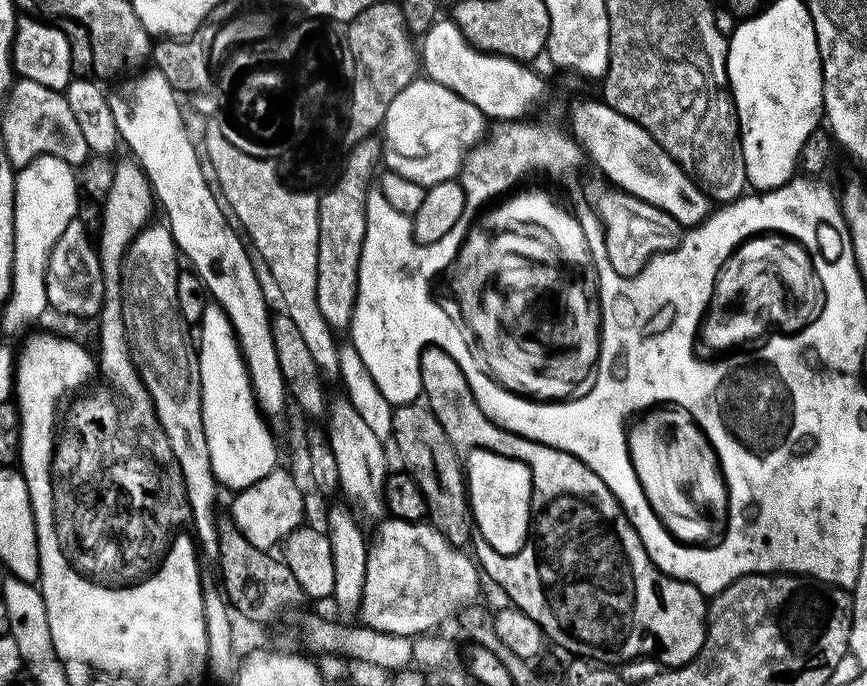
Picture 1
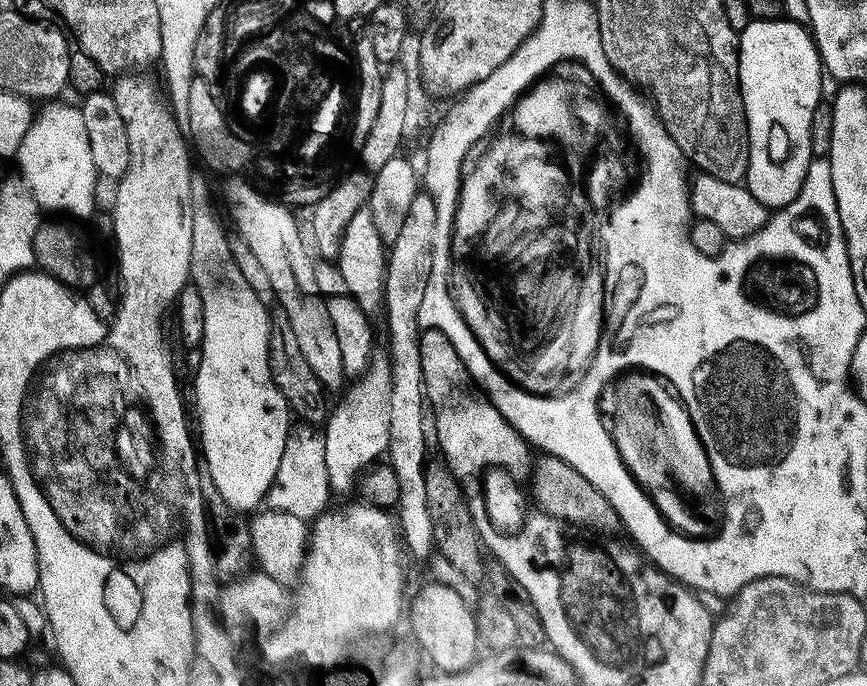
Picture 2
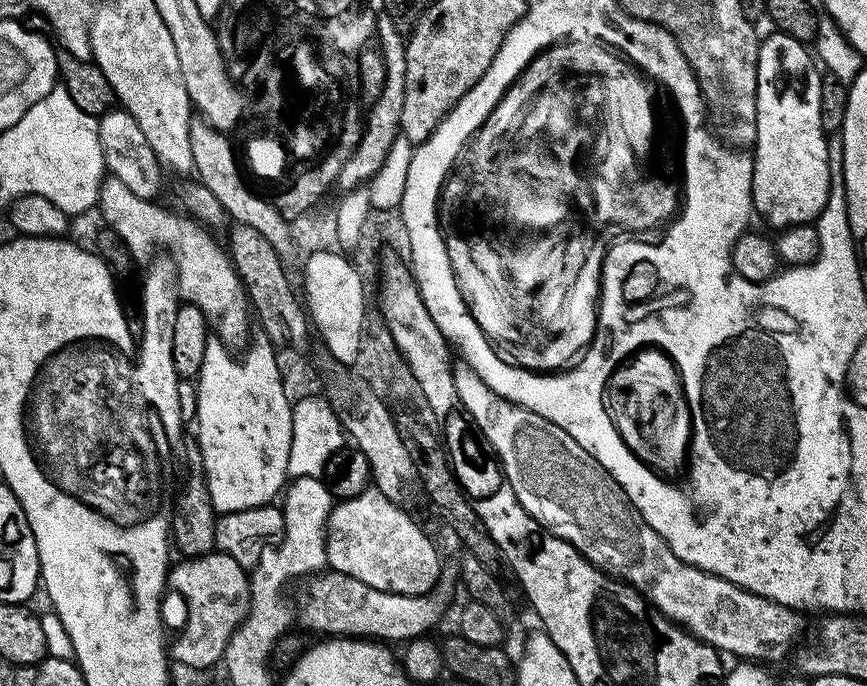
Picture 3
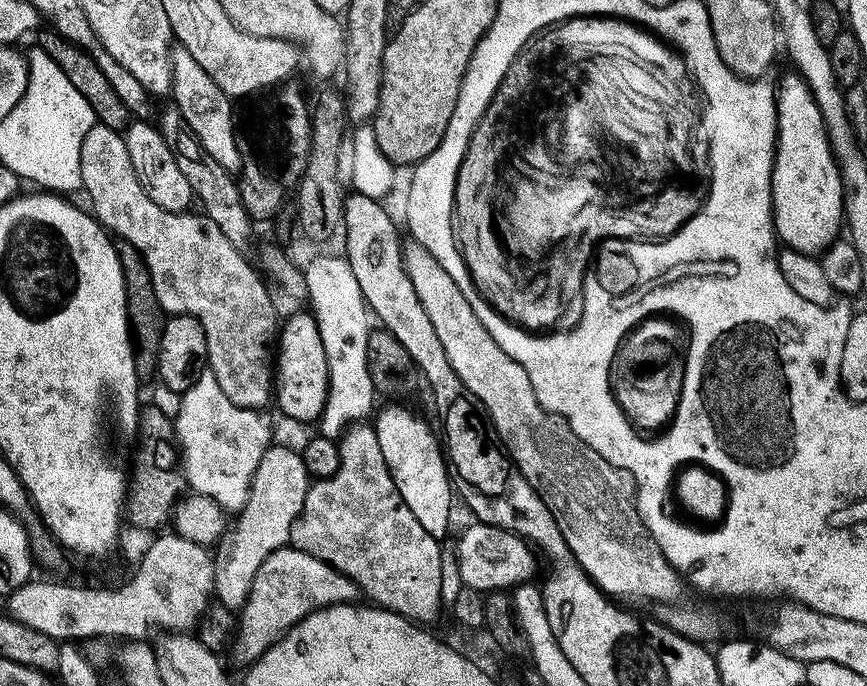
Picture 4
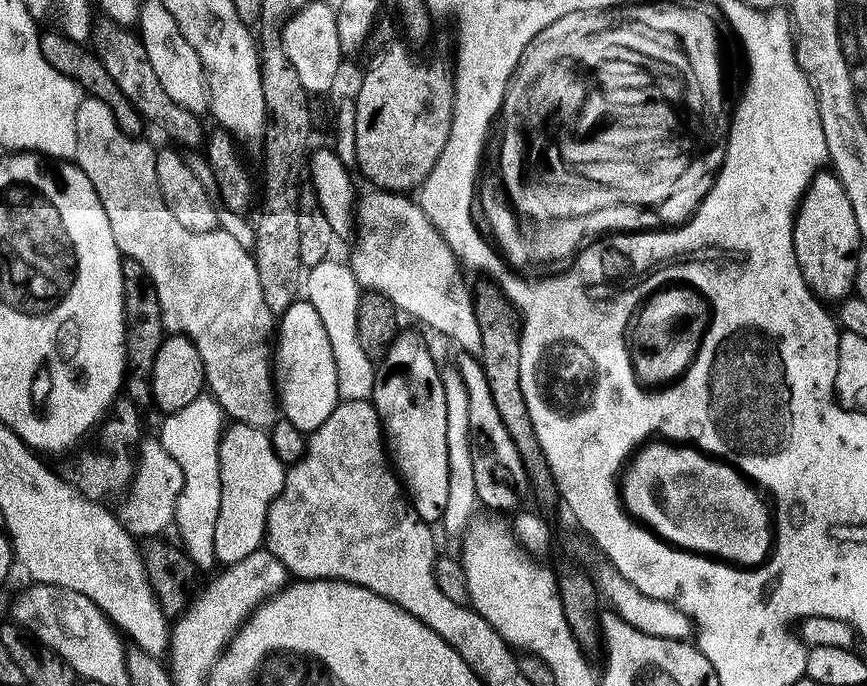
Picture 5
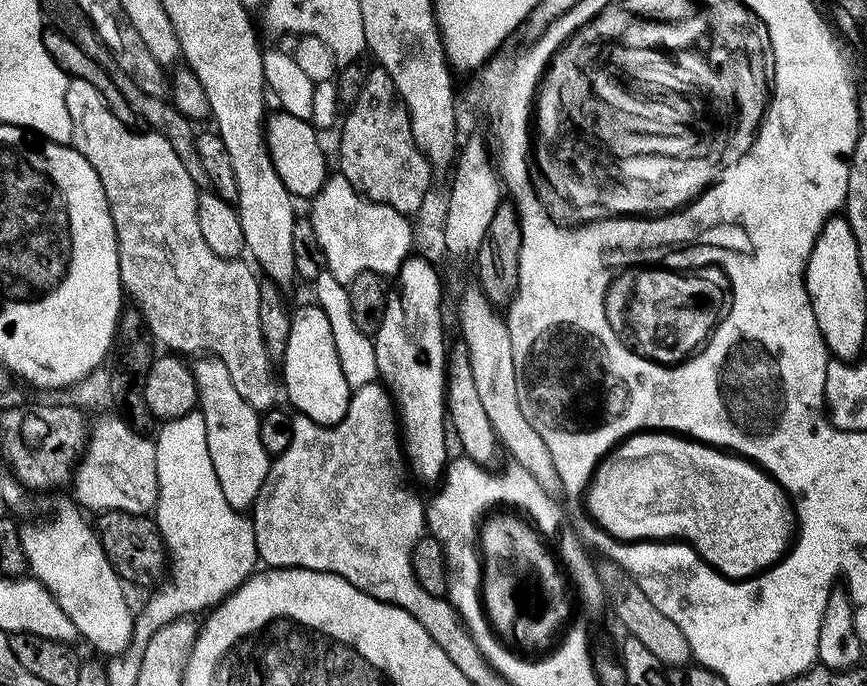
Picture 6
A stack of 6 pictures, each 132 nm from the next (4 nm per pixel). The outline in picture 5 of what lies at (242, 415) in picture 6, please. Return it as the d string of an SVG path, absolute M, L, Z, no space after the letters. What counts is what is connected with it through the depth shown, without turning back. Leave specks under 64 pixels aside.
M232 422L225 427L224 435L220 438L220 505L218 506L218 522L214 530L214 546L217 561L229 566L242 562L248 554L254 554L256 548L264 544L266 518L274 498L284 485L286 465L274 454L268 432L262 428Z

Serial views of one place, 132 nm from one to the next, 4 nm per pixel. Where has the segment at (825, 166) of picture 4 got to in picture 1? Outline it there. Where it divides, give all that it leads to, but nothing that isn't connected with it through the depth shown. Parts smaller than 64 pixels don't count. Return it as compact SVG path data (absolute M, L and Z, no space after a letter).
M799 3L780 4L741 23L730 38L728 78L739 115L748 184L757 197L777 196L801 175L802 146L826 116L822 54L814 26Z

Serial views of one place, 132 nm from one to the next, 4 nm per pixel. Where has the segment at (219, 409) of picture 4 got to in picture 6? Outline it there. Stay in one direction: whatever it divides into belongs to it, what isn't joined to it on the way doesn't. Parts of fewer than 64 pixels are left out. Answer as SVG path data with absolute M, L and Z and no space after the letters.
M193 410L182 418L163 421L159 428L154 436L158 470L154 519L170 557L172 584L161 583L151 593L148 605L135 613L131 651L136 654L144 651L148 640L162 626L191 617L196 614L192 612L202 608L211 609L235 592L258 568L252 521L226 502L226 494L218 486L218 474L214 474L214 462L210 462L206 446L204 416Z

